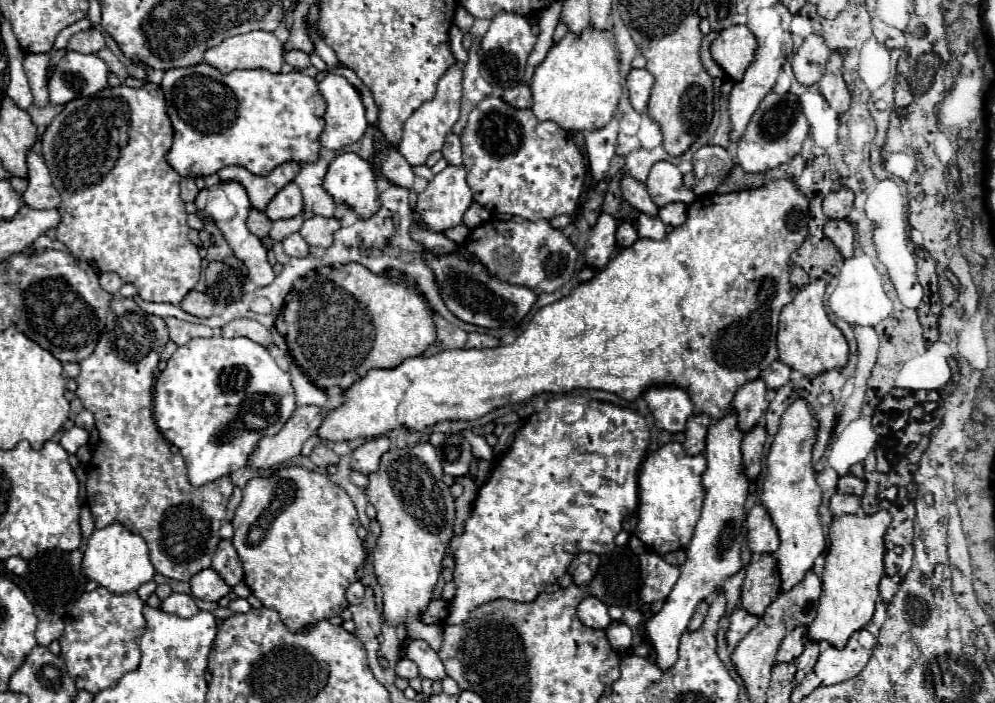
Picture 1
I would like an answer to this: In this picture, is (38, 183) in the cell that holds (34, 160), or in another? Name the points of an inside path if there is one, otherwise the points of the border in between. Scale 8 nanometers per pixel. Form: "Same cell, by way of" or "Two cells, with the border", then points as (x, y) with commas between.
Same cell, by way of (40, 172)

